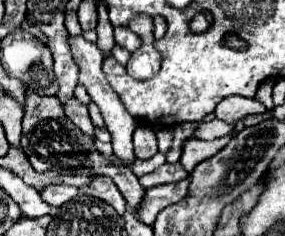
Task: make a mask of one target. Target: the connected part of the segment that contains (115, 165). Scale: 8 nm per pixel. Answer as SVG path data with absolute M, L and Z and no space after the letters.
M25 87L25 117L23 117L23 135L21 135L21 149L27 153L29 163L37 171L57 171L61 175L105 175L111 177L121 195L127 201L129 211L137 211L145 189L141 187L139 179L133 175L129 167L119 163L115 157L101 155L93 139L85 135L79 127L75 127L63 113L63 105L55 97L43 97Z

